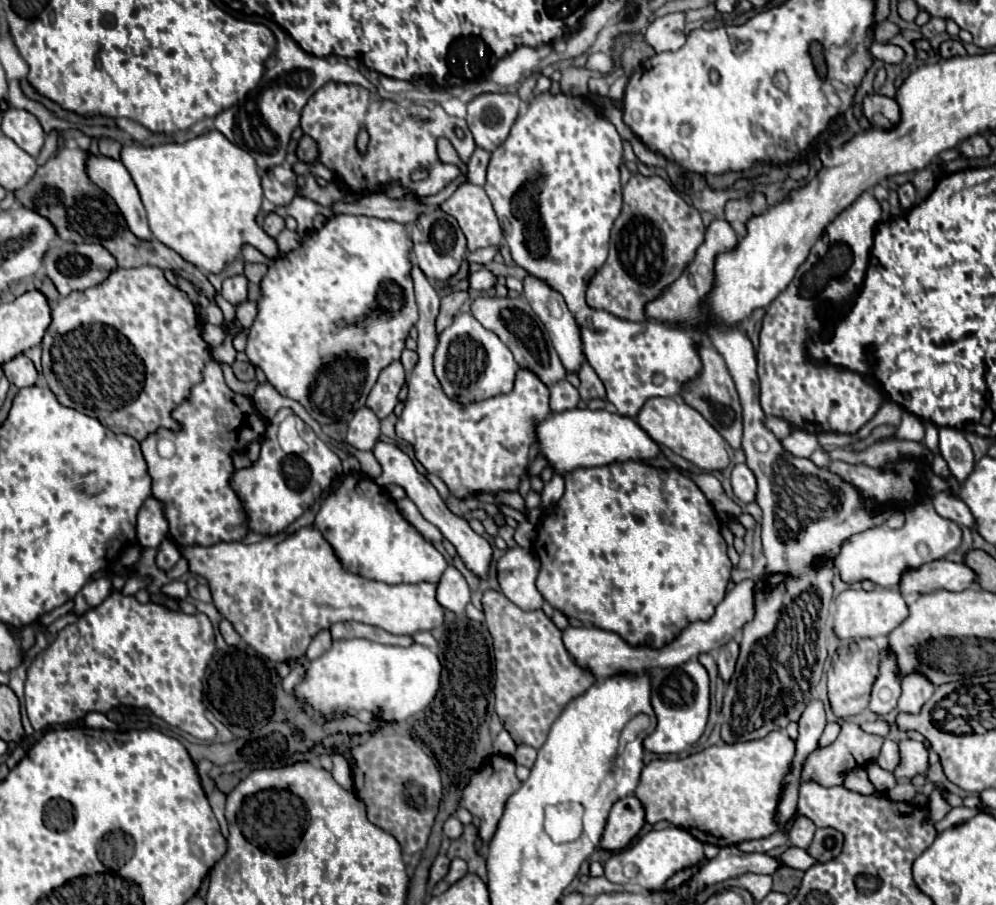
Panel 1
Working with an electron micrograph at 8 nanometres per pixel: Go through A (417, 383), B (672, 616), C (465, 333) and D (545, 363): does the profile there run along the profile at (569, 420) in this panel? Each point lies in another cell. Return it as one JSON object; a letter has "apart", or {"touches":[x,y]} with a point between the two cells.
{"A":{"touches":[537,422]},"B":{"touches":[606,464]},"C":"apart","D":"apart"}

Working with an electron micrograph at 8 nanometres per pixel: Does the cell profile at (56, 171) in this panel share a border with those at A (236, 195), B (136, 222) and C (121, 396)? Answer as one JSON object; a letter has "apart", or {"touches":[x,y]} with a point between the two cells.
{"A":{"touches":[179,254]},"B":{"touches":[113,199]},"C":{"touches":[141,266]}}

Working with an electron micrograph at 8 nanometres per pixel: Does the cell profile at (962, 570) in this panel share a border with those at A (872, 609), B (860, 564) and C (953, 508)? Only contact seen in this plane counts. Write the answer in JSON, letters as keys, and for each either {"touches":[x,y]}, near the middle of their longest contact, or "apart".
{"A":{"touches":[900,592]},"B":{"touches":[915,568]},"C":"apart"}

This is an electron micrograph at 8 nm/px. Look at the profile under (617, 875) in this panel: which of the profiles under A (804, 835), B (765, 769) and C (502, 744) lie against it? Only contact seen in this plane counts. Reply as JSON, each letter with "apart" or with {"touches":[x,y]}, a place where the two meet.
{"A":"apart","B":{"touches":[690,834]},"C":"apart"}

